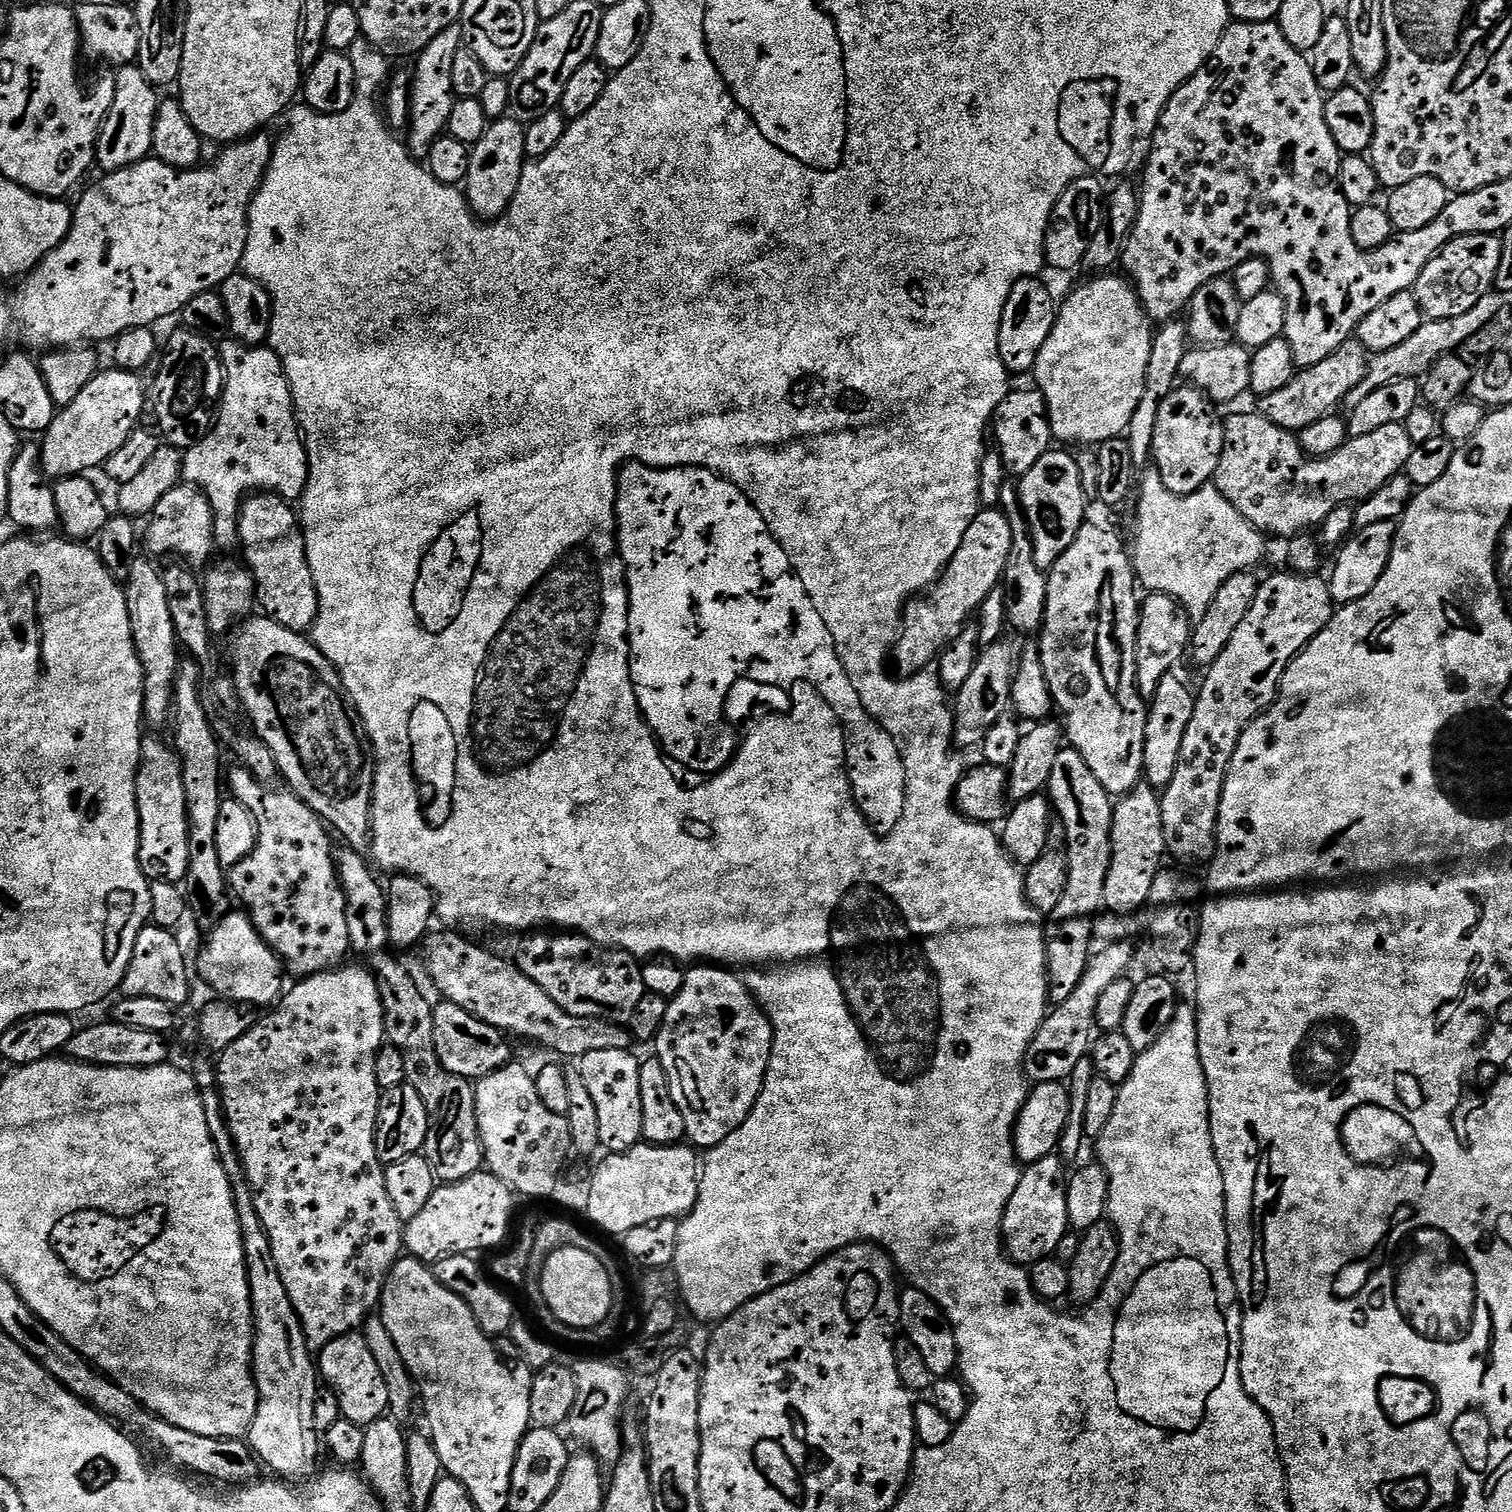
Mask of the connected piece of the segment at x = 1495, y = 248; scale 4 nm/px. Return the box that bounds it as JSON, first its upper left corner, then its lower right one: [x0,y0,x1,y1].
[1414,232,1504,320]

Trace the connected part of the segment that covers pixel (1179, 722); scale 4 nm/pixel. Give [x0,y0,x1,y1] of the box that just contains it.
[1143,670,1196,790]

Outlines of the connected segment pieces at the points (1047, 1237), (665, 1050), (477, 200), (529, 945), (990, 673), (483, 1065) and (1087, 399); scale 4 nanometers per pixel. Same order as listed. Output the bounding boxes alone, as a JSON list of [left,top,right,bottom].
[[1004,1154,1070,1266],[655,966,772,1149],[466,118,525,222],[518,930,645,1025],[954,638,1021,749],[432,1002,513,1082],[1035,274,1154,446]]

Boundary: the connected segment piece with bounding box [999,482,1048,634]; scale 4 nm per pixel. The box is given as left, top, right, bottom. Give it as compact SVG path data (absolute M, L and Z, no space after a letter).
M1012 482L1005 484L1001 491L999 507L1008 515L1012 531L1010 558L1006 558L1003 585L1010 589L1008 594L1008 622L1020 632L1039 633L1044 623L1046 610L1046 594L1048 593L1048 572L1041 568L1034 556L1032 532L1028 528L1028 516L1020 504L1020 494L1017 485Z

